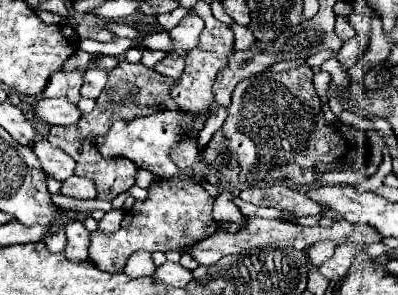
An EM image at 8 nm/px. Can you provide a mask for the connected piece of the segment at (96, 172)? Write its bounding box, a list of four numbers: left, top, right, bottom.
[47,60,179,200]

